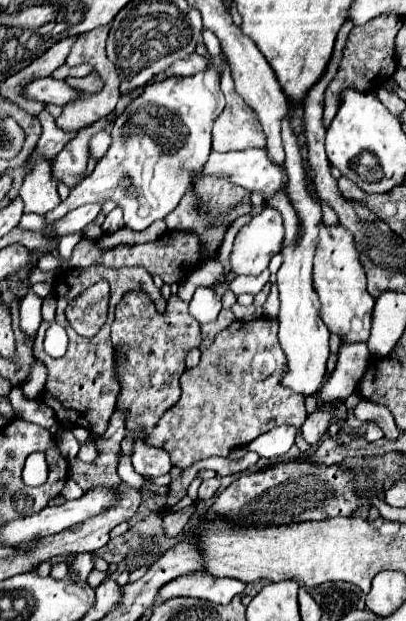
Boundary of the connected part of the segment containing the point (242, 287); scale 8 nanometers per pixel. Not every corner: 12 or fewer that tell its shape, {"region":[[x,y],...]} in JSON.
{"region":[[269,271],[259,277],[235,277],[229,285],[233,295],[257,295],[269,281]]}

